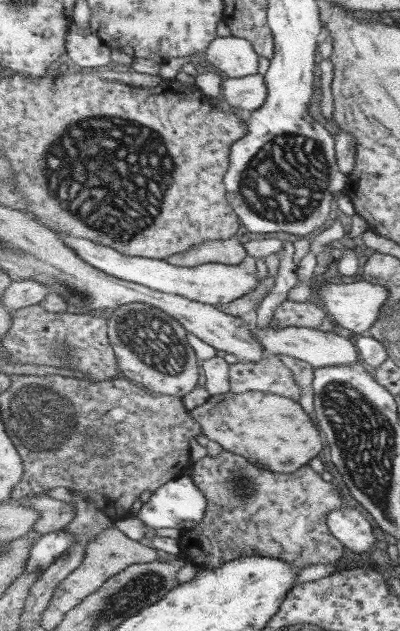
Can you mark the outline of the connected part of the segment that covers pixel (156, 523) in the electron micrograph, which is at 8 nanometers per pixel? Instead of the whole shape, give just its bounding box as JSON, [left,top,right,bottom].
[128,476,208,530]

